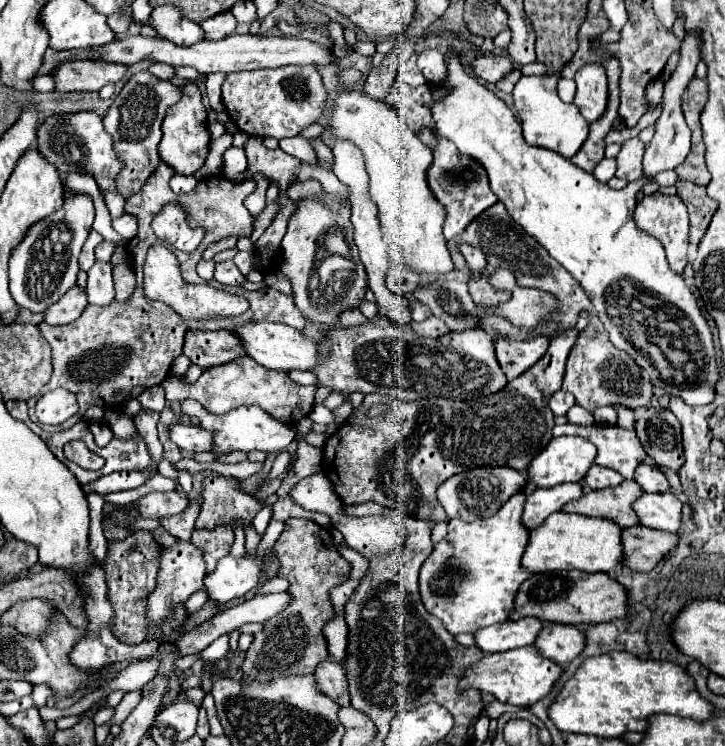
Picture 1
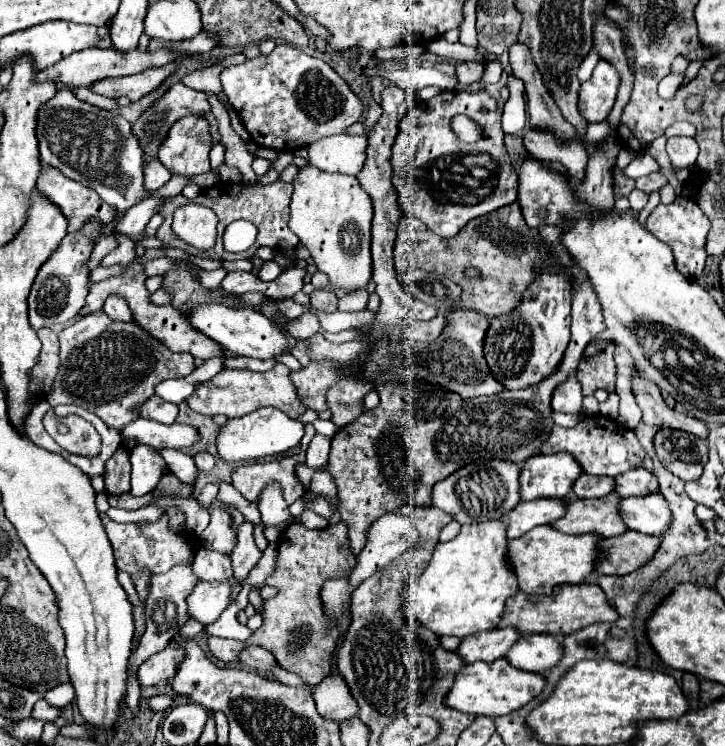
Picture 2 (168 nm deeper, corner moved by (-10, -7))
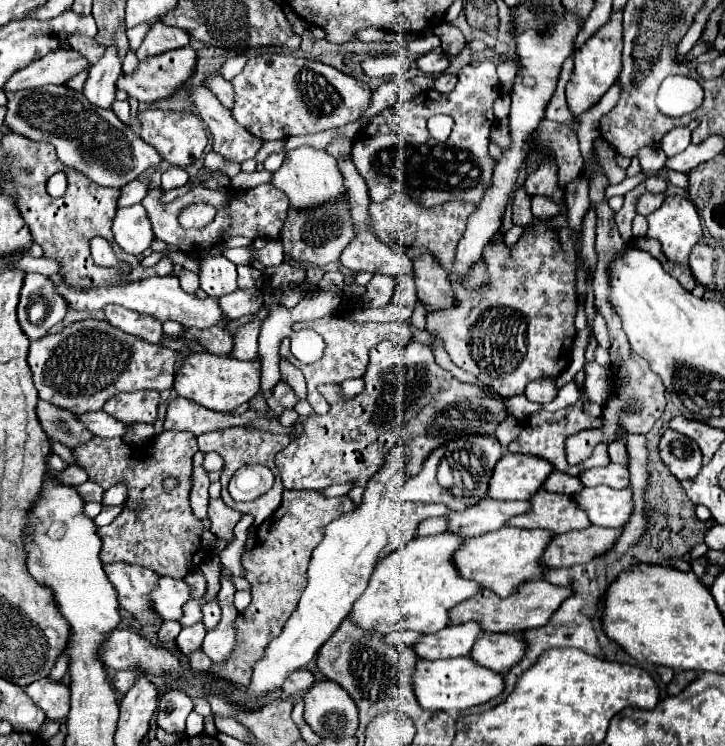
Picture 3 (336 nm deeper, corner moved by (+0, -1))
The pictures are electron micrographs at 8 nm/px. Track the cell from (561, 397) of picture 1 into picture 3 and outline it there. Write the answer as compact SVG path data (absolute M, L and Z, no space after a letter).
M544 377L544 379L538 379L538 381L532 381L524 395L530 399L530 401L536 401L540 405L546 405L550 401L554 401L554 397L558 395L558 387L556 387L556 381L558 377Z

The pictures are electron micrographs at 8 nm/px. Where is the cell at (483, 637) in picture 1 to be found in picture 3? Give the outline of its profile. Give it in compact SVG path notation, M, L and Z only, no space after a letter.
M470 621L462 625L448 625L438 633L424 635L412 647L422 659L450 659L468 655L478 637L482 637L482 627L476 621Z

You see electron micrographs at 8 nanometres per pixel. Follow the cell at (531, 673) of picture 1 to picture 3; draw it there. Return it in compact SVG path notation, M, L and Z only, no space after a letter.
M454 657L454 659L438 659L438 661L418 661L414 673L414 693L418 703L424 709L442 709L448 713L458 713L470 709L474 705L482 705L504 691L504 677L486 669L482 665L474 665L470 657Z

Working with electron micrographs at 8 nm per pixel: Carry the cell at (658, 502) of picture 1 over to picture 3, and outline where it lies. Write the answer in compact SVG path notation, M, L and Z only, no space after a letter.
M606 485L584 489L574 495L576 503L588 513L592 525L624 527L632 517L632 489L610 489Z

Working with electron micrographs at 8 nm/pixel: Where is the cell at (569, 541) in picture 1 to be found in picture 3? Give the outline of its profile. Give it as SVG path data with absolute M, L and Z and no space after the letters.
M504 527L480 537L468 537L454 555L454 563L462 577L482 583L482 587L492 589L500 597L508 597L518 585L524 585L534 577L544 577L548 567L542 563L542 557L552 537L556 537L556 533L546 529Z

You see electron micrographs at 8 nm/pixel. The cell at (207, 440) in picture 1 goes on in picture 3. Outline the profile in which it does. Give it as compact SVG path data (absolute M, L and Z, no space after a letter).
M102 411L84 413L80 415L80 421L98 437L124 437L128 433L128 423L114 421L114 417Z

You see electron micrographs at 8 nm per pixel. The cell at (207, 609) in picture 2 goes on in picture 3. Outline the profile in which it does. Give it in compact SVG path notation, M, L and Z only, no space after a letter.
M160 577L158 587L152 591L152 607L162 615L162 619L180 619L182 607L190 599L192 591L184 579Z

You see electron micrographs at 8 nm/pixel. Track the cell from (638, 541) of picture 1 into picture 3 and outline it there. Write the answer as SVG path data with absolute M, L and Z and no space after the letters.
M594 525L590 529L556 535L544 553L544 565L574 567L590 563L592 559L598 559L604 553L608 553L620 535L622 535L620 527L606 529Z

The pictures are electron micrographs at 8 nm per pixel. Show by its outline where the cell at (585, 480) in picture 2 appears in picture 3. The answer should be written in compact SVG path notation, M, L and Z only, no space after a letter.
M552 471L550 477L546 479L544 483L544 489L546 491L552 491L552 493L566 493L566 495L574 495L574 493L580 493L584 489L582 481L578 481L578 477L570 477L566 473L558 473L558 471Z

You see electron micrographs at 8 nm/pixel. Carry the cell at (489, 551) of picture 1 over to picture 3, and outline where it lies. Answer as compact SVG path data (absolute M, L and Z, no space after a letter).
M450 531L434 537L416 537L408 545L384 557L376 565L366 593L362 593L362 599L354 603L350 613L354 623L362 629L374 629L378 633L406 629L436 633L444 629L450 623L452 607L482 591L478 581L466 581L458 569L454 569L454 553L462 547L462 541L462 535Z

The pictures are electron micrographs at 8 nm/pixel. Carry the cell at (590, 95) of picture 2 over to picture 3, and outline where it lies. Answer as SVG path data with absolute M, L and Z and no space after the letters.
M614 13L610 21L598 29L582 49L576 51L576 65L572 79L566 85L566 101L572 111L572 115L580 117L584 111L588 111L592 105L600 101L600 97L612 87L612 83L618 79L622 69L622 13Z

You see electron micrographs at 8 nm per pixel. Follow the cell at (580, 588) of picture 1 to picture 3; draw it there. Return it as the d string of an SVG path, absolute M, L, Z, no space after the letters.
M534 579L524 583L518 593L500 599L496 593L490 593L490 589L484 589L478 593L478 597L472 597L460 605L454 607L450 613L452 623L466 623L466 621L478 621L484 631L500 631L500 633L520 633L532 627L546 625L550 617L556 613L556 609L566 601L574 591L570 587L558 587L548 583L546 579Z

